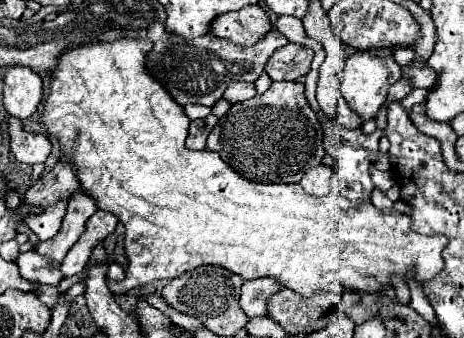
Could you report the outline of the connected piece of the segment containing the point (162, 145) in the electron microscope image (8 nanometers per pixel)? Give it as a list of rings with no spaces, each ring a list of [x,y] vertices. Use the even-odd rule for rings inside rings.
[[[114,41],[114,43],[106,43],[106,45],[86,45],[86,49],[76,49],[76,53],[64,53],[62,61],[58,63],[58,69],[54,71],[52,77],[52,85],[50,85],[50,93],[46,99],[46,107],[42,113],[42,125],[48,127],[48,131],[52,135],[56,135],[60,139],[62,151],[70,157],[70,161],[74,163],[74,167],[78,169],[78,177],[80,177],[80,187],[84,191],[88,191],[90,195],[94,195],[96,203],[100,209],[114,213],[126,227],[126,239],[124,239],[124,249],[126,249],[126,257],[128,257],[128,267],[126,267],[126,278],[122,282],[110,281],[107,278],[107,285],[114,294],[125,293],[140,285],[158,281],[158,279],[174,279],[178,275],[182,275],[184,271],[196,269],[200,265],[222,265],[234,273],[238,273],[244,279],[258,279],[258,277],[276,277],[280,279],[280,283],[284,287],[294,289],[296,293],[300,293],[302,297],[312,297],[316,291],[324,291],[324,275],[336,277],[346,289],[354,289],[354,291],[362,291],[362,293],[378,293],[382,289],[392,287],[392,275],[400,277],[404,283],[408,283],[408,273],[412,273],[412,279],[422,285],[430,279],[434,279],[442,269],[444,269],[444,259],[442,259],[442,251],[448,245],[448,237],[446,235],[420,235],[412,229],[412,219],[400,211],[392,209],[378,209],[372,205],[372,201],[360,201],[354,205],[354,201],[336,195],[336,193],[328,193],[324,197],[314,197],[308,195],[300,183],[254,183],[244,179],[242,175],[238,175],[236,171],[232,171],[230,165],[226,165],[218,153],[214,151],[190,151],[185,146],[185,136],[188,135],[190,119],[184,115],[184,109],[166,93],[162,91],[162,85],[158,85],[158,81],[150,81],[150,77],[146,77],[146,69],[142,69],[142,57],[146,57],[146,53],[150,51],[150,41]]]

